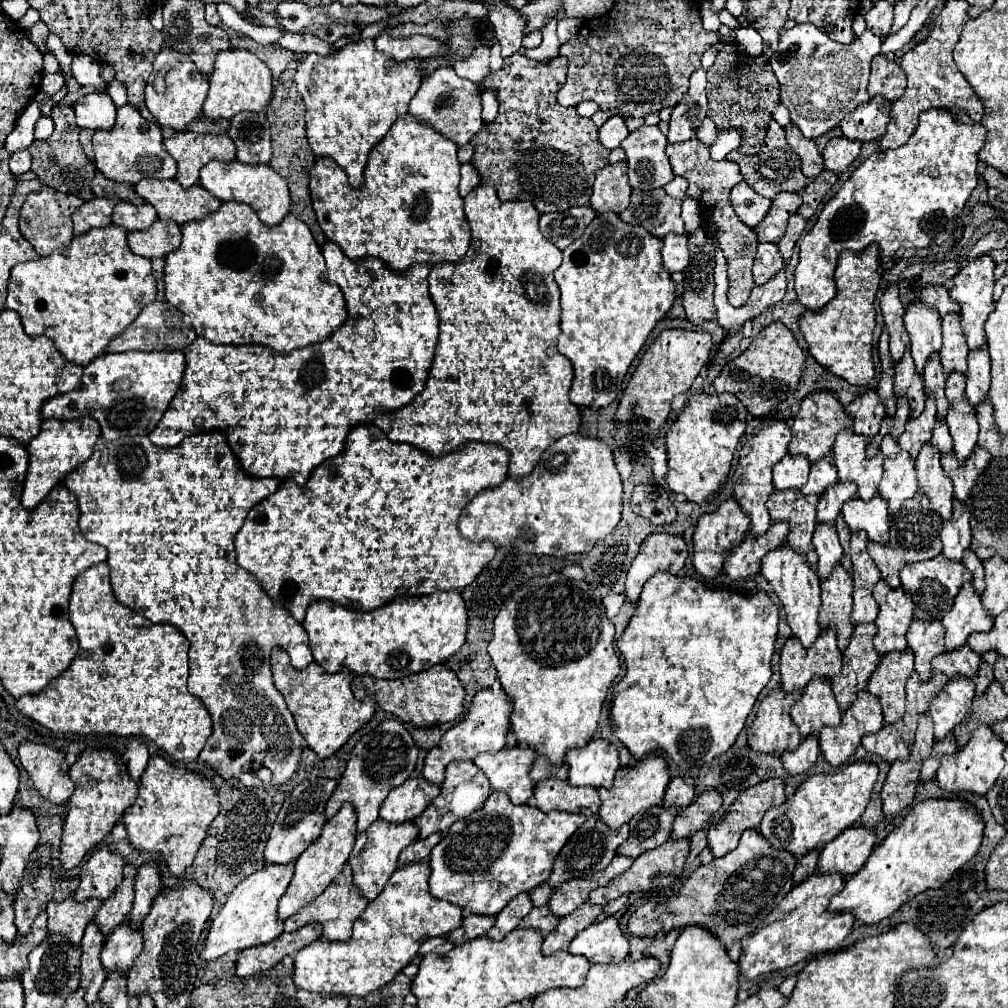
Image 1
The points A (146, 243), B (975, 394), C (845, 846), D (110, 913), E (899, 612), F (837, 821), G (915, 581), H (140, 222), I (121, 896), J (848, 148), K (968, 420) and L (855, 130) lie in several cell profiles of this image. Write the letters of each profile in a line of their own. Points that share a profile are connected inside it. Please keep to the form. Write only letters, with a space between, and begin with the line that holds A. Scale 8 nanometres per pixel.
A
B
C
D I
E
F
G
H
J
K
L

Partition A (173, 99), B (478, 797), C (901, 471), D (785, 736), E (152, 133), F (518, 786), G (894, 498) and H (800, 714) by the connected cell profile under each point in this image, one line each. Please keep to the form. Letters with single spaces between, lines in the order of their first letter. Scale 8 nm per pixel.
A
B
C G
D
E
F
H

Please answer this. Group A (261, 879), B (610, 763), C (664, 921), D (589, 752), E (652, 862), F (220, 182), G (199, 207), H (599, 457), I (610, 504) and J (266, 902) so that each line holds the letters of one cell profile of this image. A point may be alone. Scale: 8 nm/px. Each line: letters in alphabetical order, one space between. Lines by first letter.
A J
B D
C
E
F
G
H I

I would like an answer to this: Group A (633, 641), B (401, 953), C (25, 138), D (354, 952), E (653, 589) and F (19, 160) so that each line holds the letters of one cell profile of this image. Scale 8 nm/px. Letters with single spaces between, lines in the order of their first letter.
A E
B D
C
F

